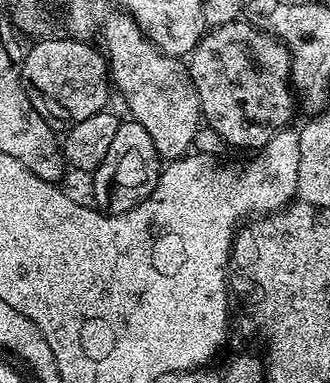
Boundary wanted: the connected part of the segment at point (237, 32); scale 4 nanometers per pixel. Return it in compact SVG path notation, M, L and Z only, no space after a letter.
M245 19L209 28L192 50L186 68L200 97L203 120L226 144L259 150L273 133L280 132L291 122L288 120L292 117L292 103L294 107L294 89L289 83L288 49L271 32L256 28Z

